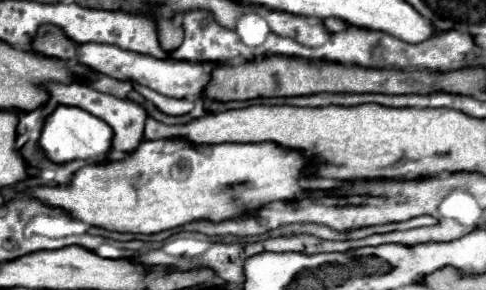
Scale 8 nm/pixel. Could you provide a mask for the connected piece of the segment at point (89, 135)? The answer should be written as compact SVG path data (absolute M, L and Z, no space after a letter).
M57 107L53 115L47 117L45 127L39 137L39 145L47 153L47 157L55 163L67 163L75 159L95 159L95 161L107 161L109 145L111 145L111 127L101 121L99 117L79 109L79 107Z

